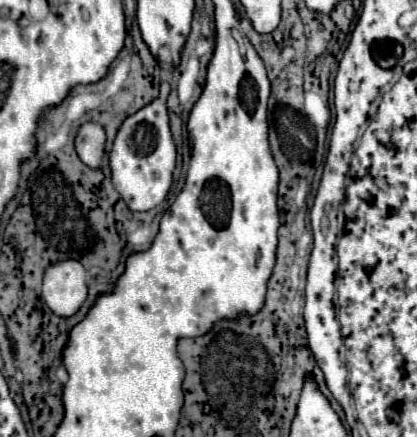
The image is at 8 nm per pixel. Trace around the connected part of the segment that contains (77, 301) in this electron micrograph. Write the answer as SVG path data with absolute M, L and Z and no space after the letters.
M79 261L51 265L43 279L43 301L59 317L73 317L87 299L87 271Z

